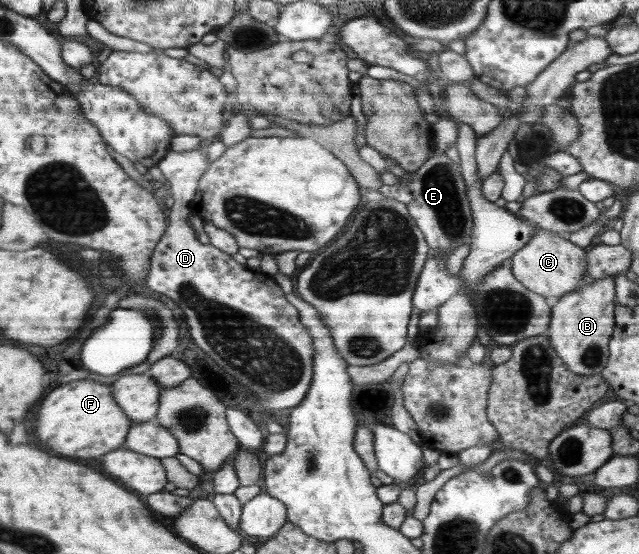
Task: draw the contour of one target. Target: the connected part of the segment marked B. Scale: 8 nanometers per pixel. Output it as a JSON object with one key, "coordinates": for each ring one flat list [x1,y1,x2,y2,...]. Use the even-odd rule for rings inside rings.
{"coordinates":[[616,275,595,279,589,285,583,283,572,292,560,297,551,308,551,319,546,330,552,347,570,371,580,375,602,374,609,359,609,340,614,332,614,308,616,308,614,287]]}

